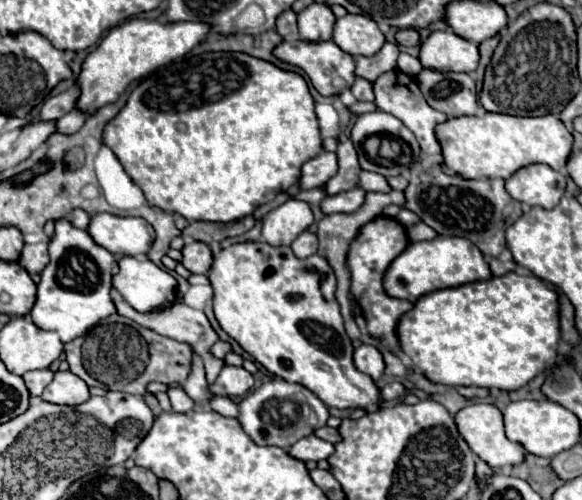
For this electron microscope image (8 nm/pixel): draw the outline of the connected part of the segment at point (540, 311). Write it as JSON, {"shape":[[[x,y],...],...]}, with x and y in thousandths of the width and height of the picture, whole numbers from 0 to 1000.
{"shape":[[[869,546],[838,562],[804,566],[780,578],[756,578],[722,594],[708,622],[701,622],[684,650],[691,702],[735,758],[759,770],[818,770],[852,774],[863,782],[887,782],[911,758],[928,750],[942,726],[959,710],[962,682],[962,606],[959,586],[918,550]]]}

